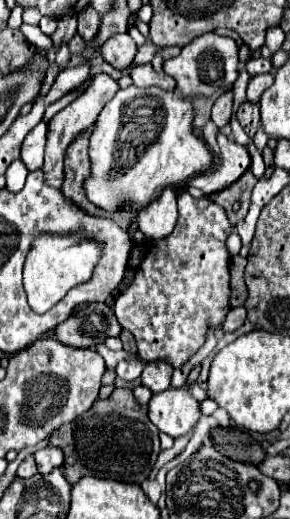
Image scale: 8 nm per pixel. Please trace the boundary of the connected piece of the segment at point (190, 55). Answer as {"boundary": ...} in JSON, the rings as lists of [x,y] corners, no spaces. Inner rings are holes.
{"boundary":[[[207,32],[191,40],[191,44],[185,44],[179,56],[165,60],[163,70],[175,78],[177,90],[183,96],[211,96],[217,90],[225,88],[229,90],[233,86],[233,82],[237,80],[237,66],[239,66],[239,56],[235,40],[219,36],[215,32]]]}

